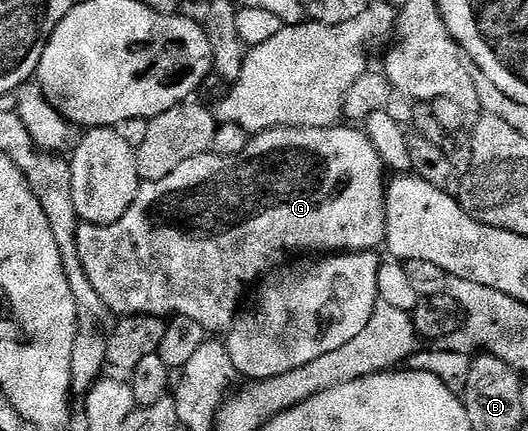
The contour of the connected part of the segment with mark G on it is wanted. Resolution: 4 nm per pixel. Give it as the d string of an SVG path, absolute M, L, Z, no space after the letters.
M358 126L342 128L269 128L267 132L257 133L251 139L248 154L240 156L216 156L207 154L188 158L188 162L176 166L168 178L145 181L139 187L132 206L120 218L111 224L79 223L76 236L76 248L80 250L80 262L84 266L84 274L88 274L88 282L96 289L96 294L104 298L115 317L123 316L160 316L173 318L187 316L206 328L207 333L229 333L234 320L240 311L240 305L251 286L257 285L267 274L285 265L293 252L298 254L341 254L343 252L374 252L386 243L386 185L388 172L382 158L374 148L366 132Z

